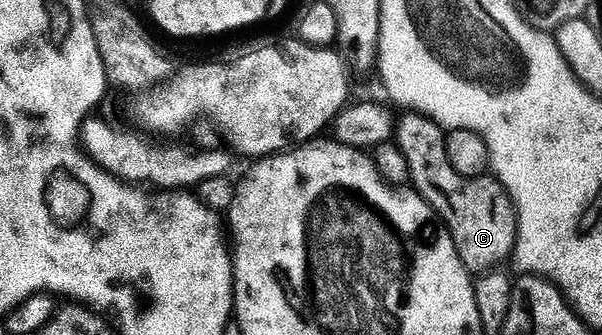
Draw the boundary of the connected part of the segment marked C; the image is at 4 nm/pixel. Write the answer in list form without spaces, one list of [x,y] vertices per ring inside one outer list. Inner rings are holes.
[[[405,114],[396,121],[395,143],[401,149],[403,158],[407,158],[409,179],[412,187],[420,194],[433,211],[438,221],[445,223],[444,231],[455,242],[457,257],[471,274],[488,274],[502,267],[505,259],[514,255],[517,247],[517,211],[507,190],[496,178],[488,175],[467,178],[461,176],[451,166],[445,150],[446,133],[441,125],[420,114]]]

